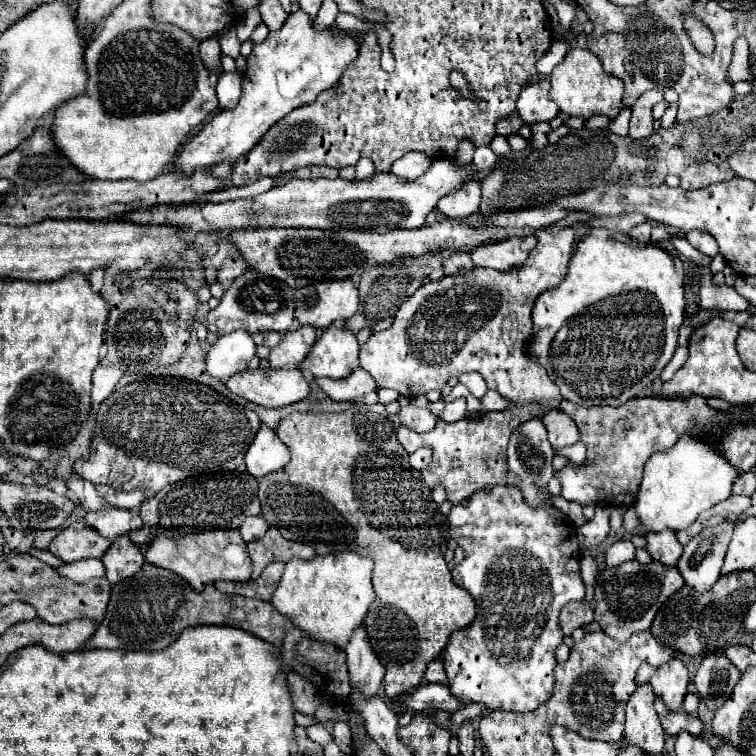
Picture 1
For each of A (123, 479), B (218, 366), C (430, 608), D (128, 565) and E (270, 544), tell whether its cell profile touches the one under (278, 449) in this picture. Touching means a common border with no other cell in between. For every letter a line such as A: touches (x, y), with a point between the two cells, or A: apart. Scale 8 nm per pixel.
A: touches (249, 447)
B: apart
C: touches (289, 453)
D: apart
E: apart

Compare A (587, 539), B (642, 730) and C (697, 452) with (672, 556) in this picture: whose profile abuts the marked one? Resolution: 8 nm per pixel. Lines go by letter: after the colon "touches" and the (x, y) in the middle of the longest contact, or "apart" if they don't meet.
A: apart
B: apart
C: touches (660, 530)

